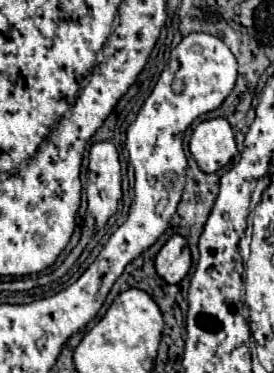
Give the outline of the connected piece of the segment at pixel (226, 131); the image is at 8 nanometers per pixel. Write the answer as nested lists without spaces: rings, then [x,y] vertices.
[[[226,118],[202,120],[190,138],[190,152],[202,172],[218,172],[238,154],[232,126]]]

